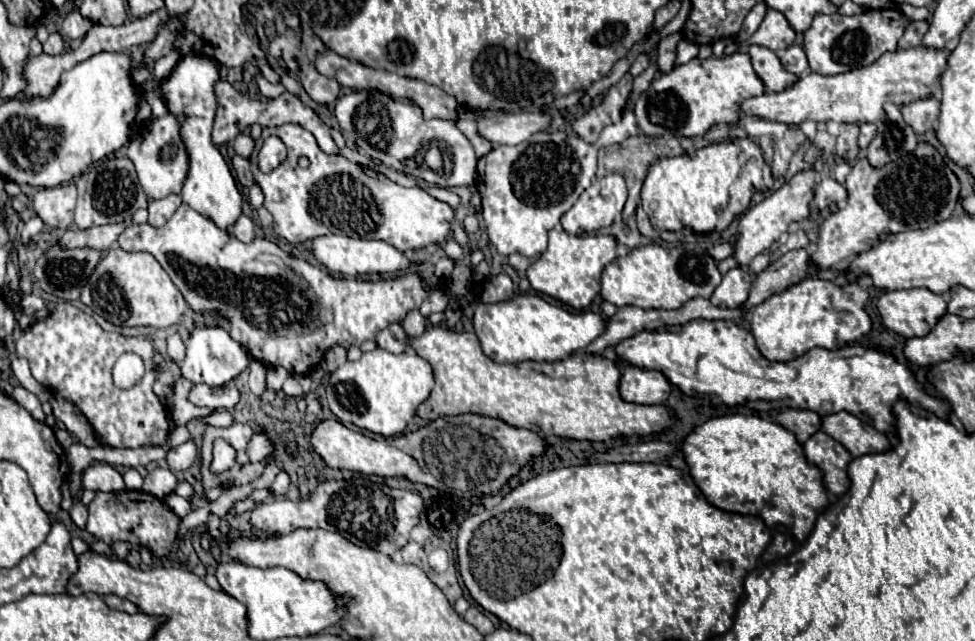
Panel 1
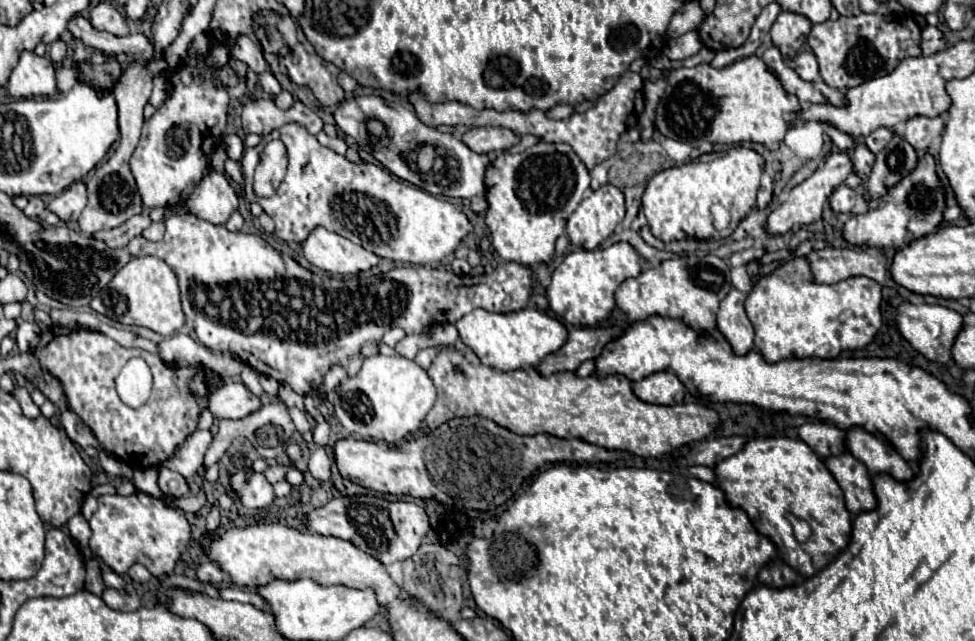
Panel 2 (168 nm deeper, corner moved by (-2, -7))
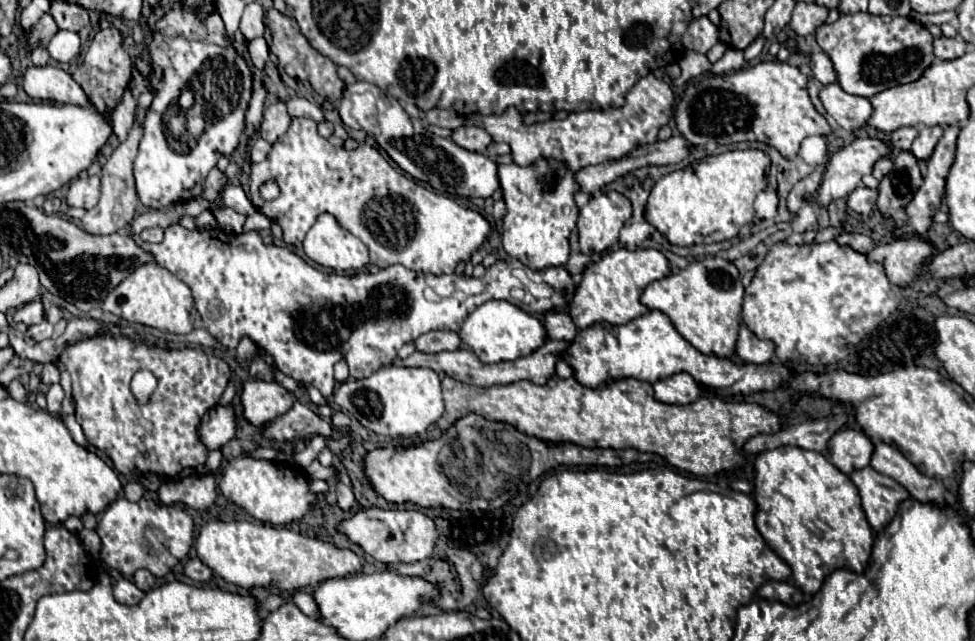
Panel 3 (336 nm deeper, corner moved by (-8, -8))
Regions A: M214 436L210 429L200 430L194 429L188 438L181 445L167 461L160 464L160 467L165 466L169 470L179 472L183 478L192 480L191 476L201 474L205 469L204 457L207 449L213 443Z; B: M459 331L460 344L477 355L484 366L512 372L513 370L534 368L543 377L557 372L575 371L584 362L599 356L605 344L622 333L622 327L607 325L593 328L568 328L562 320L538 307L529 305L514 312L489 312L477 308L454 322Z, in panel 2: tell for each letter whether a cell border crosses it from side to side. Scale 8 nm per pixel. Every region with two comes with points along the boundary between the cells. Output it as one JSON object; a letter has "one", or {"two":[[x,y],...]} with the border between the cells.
{"A":"one","B":{"two":[[569,328],[564,342],[533,367]]}}

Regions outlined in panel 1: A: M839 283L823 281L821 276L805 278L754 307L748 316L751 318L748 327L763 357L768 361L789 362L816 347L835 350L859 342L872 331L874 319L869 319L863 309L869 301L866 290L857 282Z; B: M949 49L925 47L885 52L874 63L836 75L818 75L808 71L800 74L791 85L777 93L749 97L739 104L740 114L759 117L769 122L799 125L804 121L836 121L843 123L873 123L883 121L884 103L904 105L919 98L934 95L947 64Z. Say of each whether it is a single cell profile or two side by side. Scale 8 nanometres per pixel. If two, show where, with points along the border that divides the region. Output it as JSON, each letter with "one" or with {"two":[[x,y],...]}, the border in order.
{"A":"one","B":"one"}

